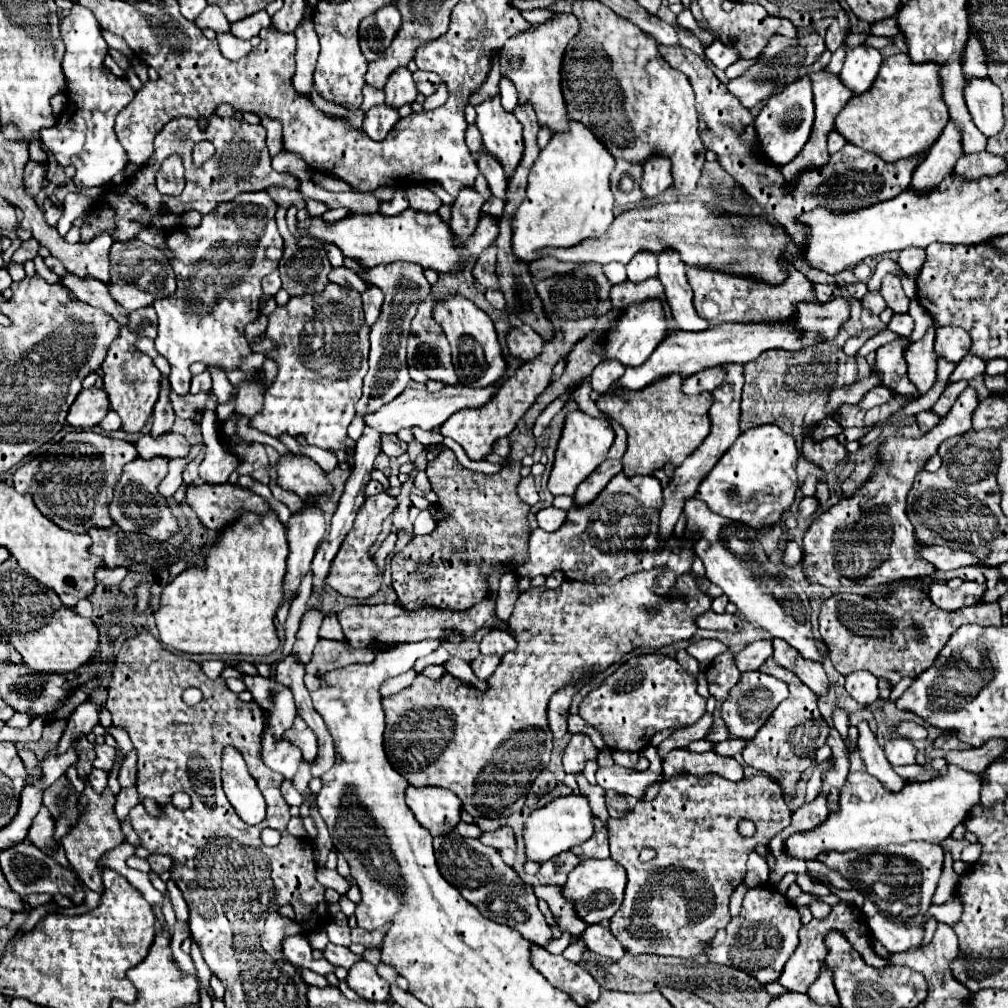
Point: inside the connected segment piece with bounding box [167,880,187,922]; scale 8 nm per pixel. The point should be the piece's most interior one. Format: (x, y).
(179, 904)

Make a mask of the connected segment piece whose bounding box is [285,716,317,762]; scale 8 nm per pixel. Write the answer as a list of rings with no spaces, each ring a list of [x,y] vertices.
[[[301,716],[295,718],[293,726],[285,732],[285,736],[291,744],[295,744],[303,752],[303,758],[307,762],[313,762],[317,758],[317,736],[315,732],[311,732],[311,728],[303,722]]]

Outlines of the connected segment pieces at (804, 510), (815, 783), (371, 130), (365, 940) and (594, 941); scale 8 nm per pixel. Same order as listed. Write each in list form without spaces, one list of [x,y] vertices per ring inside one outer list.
[[[809,496],[809,498],[803,498],[801,500],[801,504],[799,504],[799,512],[801,512],[801,516],[811,516],[811,514],[815,514],[817,512],[817,508],[819,508],[819,502],[817,502],[817,498],[815,496]]]
[[[828,759],[813,769],[812,775],[807,782],[806,803],[813,801],[818,796],[822,785],[822,781],[820,781],[821,775],[831,764],[833,763]]]
[[[385,104],[375,106],[367,112],[363,120],[363,132],[371,136],[371,140],[385,140],[385,136],[391,132],[397,120],[399,120],[399,114],[395,108],[389,108]]]
[[[353,928],[353,930],[351,930],[353,942],[361,942],[363,946],[367,946],[367,948],[377,948],[377,950],[381,950],[383,936],[385,936],[383,928],[381,928],[381,930],[375,930],[375,932],[369,932],[369,930],[363,930],[363,928]]]
[[[589,926],[583,934],[581,934],[581,940],[585,940],[587,948],[599,956],[605,956],[613,962],[621,960],[623,958],[623,948],[621,944],[615,940],[615,936],[611,934],[609,928],[605,926]]]

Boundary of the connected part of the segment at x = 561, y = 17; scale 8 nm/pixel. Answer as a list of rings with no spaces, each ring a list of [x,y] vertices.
[[[557,14],[553,20],[547,20],[539,26],[535,26],[533,32],[523,32],[521,36],[513,36],[507,40],[507,44],[501,50],[501,74],[507,76],[519,94],[519,104],[531,102],[539,126],[549,128],[553,134],[567,132],[571,118],[567,116],[567,108],[563,104],[563,92],[561,92],[561,62],[563,52],[571,38],[575,38],[579,32],[579,20],[573,14]]]

